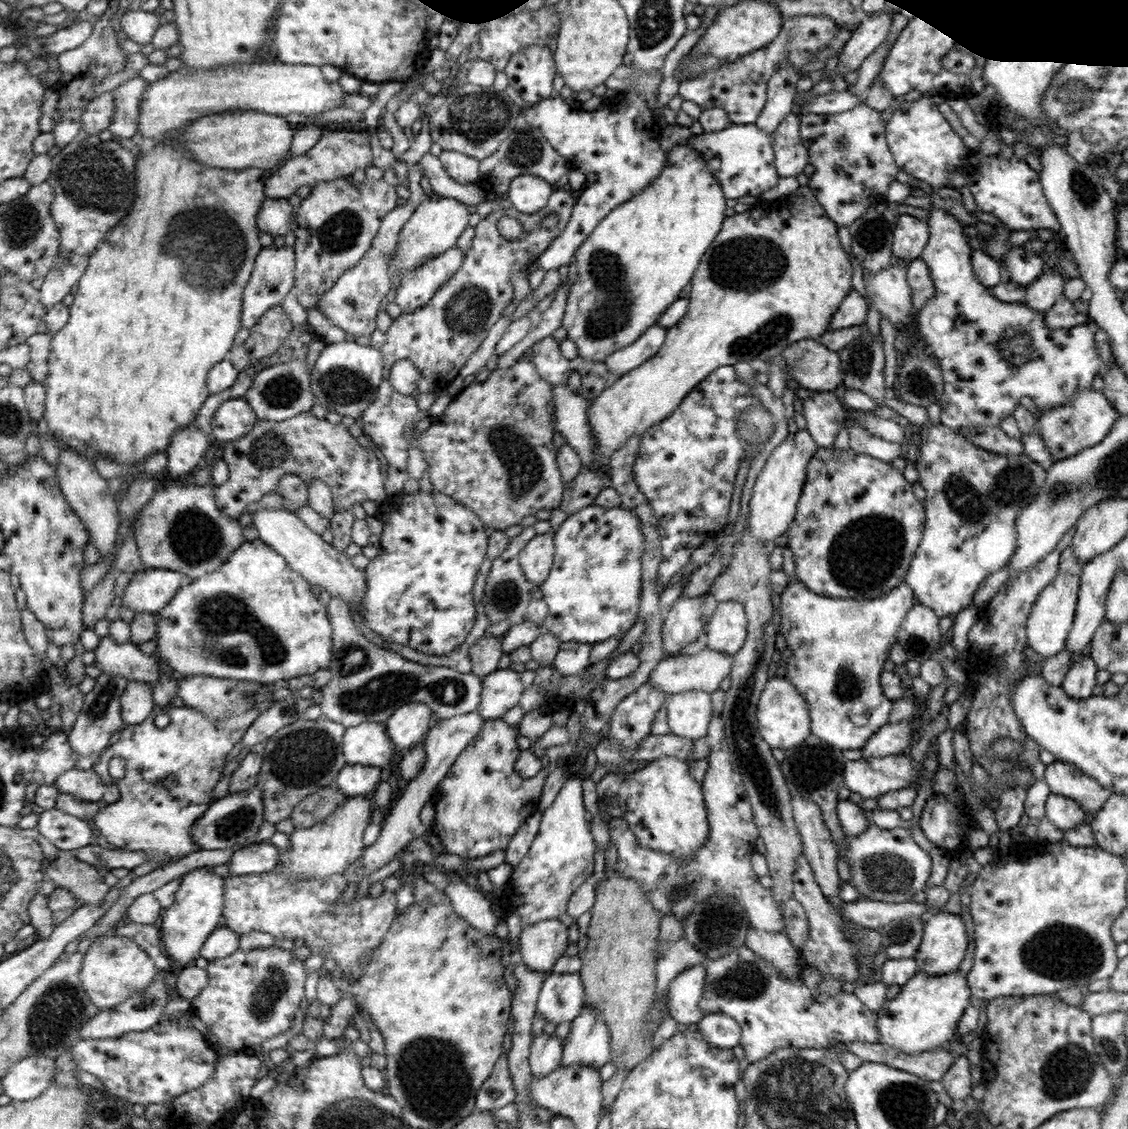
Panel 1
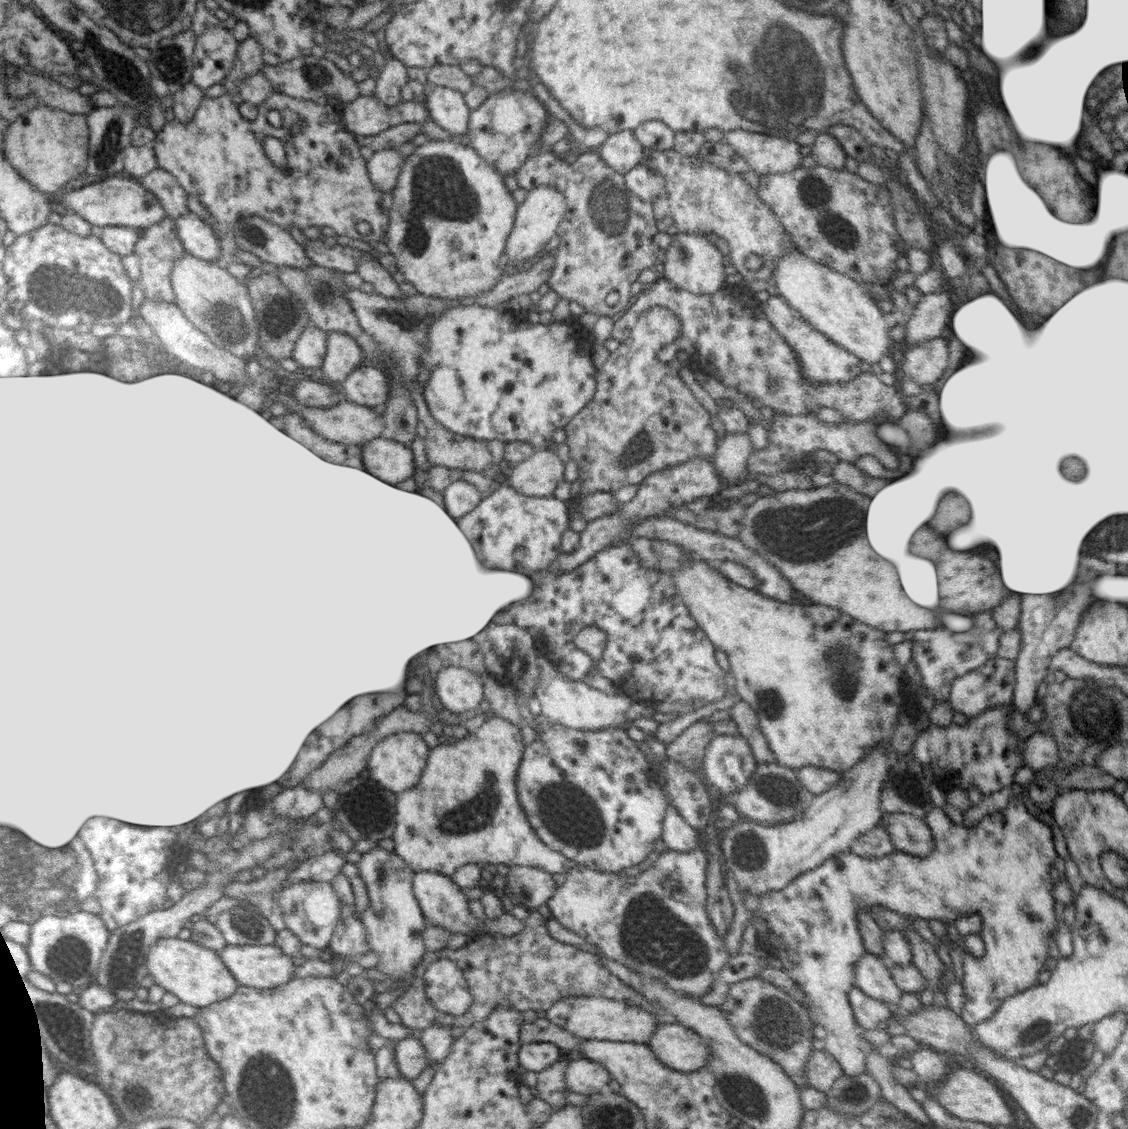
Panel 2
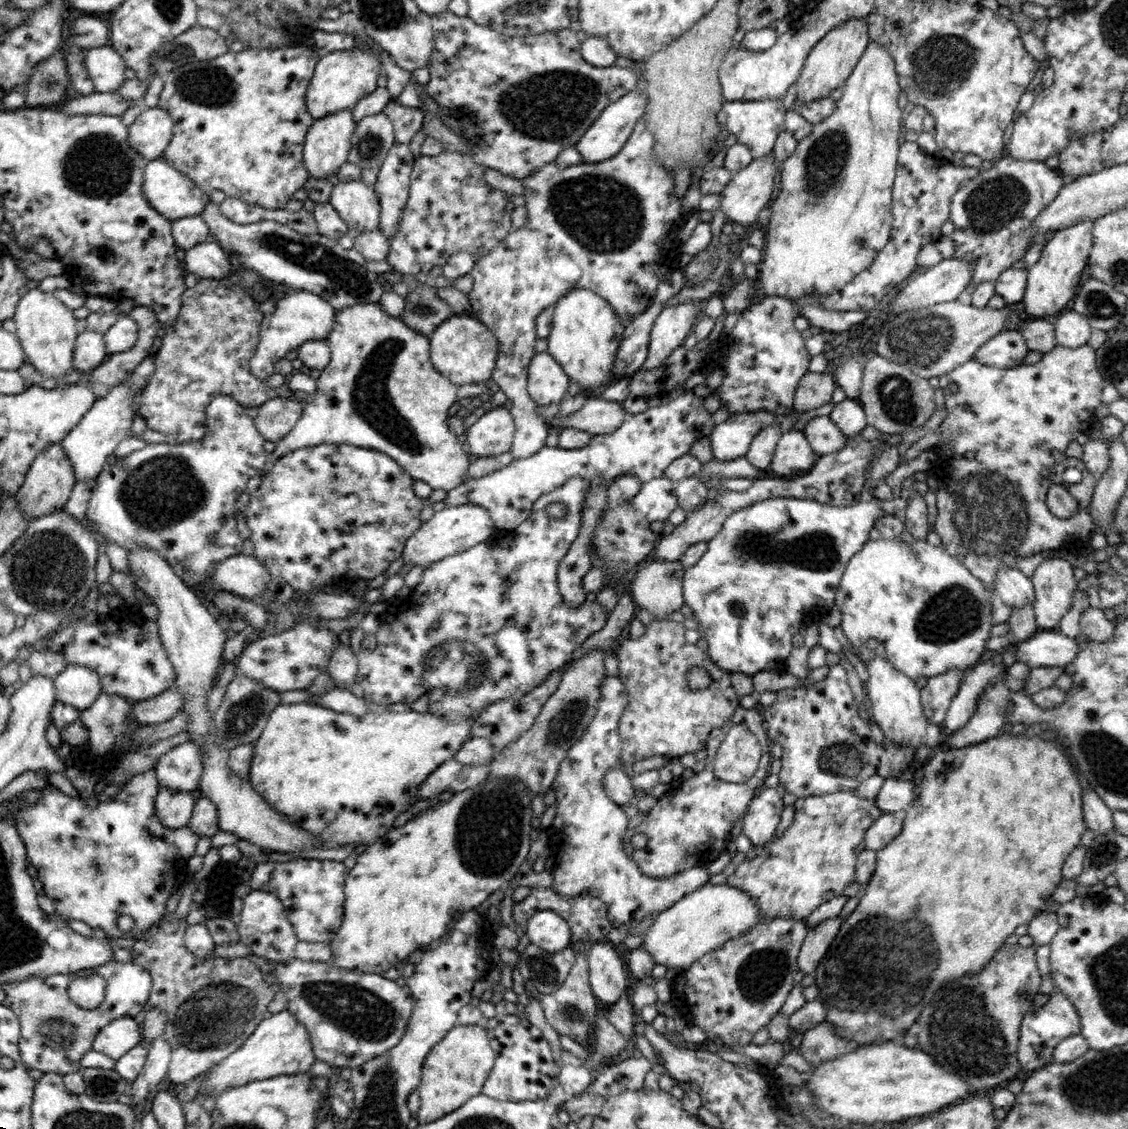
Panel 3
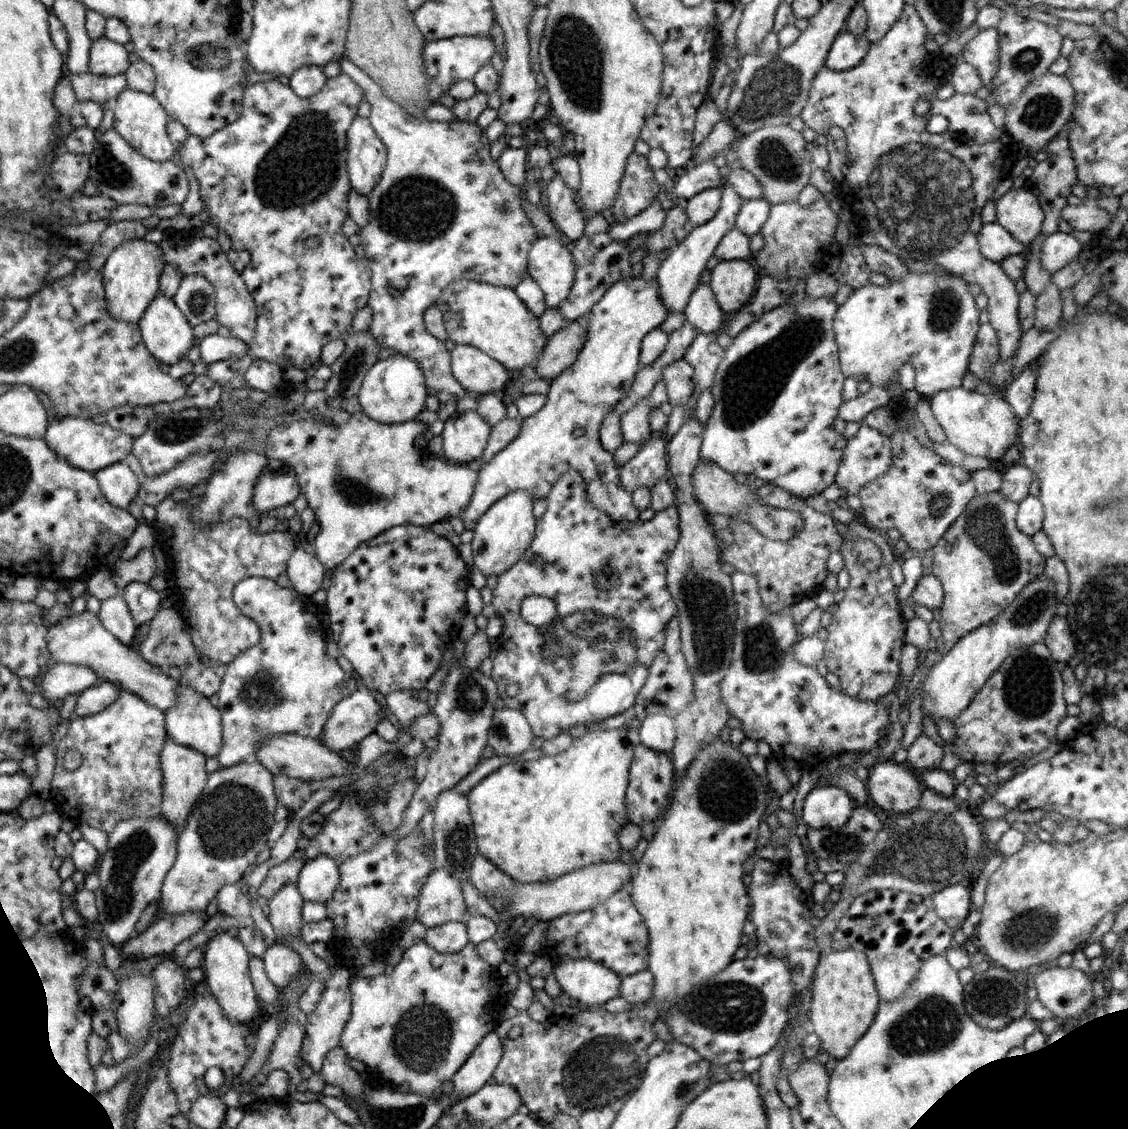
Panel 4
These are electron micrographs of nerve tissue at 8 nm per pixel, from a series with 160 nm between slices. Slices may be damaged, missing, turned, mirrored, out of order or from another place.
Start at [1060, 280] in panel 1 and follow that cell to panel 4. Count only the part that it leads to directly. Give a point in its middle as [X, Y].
[317, 878]

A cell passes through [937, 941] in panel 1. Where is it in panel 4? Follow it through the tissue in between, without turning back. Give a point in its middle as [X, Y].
[166, 332]

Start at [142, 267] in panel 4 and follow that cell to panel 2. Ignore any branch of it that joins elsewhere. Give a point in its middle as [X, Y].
[194, 974]

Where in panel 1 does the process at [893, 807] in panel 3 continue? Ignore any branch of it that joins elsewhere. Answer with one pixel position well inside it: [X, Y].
[233, 420]

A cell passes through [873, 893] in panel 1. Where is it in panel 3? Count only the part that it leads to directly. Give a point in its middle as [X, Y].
[359, 207]

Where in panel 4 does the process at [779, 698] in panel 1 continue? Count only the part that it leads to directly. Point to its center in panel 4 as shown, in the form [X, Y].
[393, 390]

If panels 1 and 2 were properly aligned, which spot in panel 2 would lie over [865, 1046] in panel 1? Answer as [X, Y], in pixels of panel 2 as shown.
[111, 912]

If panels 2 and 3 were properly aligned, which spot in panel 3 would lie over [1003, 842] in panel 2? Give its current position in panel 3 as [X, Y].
[144, 890]

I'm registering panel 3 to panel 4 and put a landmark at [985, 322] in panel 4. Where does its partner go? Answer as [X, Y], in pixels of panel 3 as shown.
[969, 657]

